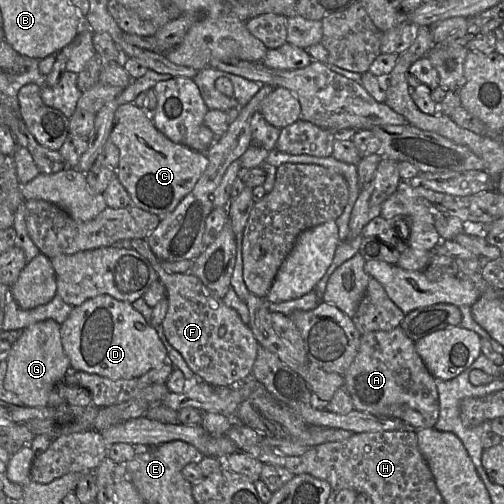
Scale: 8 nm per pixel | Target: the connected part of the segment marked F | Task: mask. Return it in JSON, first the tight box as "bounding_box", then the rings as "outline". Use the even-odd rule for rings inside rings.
{"bounding_box":[112,239,259,386],"outline":[[[131,239],[130,241],[124,241],[123,244],[114,244],[112,246],[131,247],[145,257],[156,271],[159,280],[166,288],[166,296],[169,302],[167,314],[162,322],[163,332],[169,343],[181,353],[198,379],[213,386],[231,386],[252,377],[259,343],[250,327],[242,322],[236,310],[226,306],[223,299],[215,295],[195,275],[191,273],[166,273],[162,269],[158,258],[150,249],[146,239]]]}

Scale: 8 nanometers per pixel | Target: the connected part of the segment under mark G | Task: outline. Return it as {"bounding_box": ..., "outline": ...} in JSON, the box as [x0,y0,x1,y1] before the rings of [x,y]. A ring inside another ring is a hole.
{"bounding_box":[4,319,71,407],"outline":[[[48,319],[25,328],[20,338],[12,344],[6,359],[7,371],[4,388],[15,393],[27,407],[45,407],[51,392],[71,372],[70,360],[64,352],[61,324]]]}

